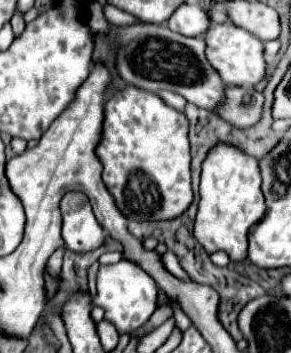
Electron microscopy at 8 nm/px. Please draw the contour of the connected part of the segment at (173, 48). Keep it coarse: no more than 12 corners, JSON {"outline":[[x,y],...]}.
{"outline":[[113,27],[119,75],[217,113],[225,85],[203,37]]}

